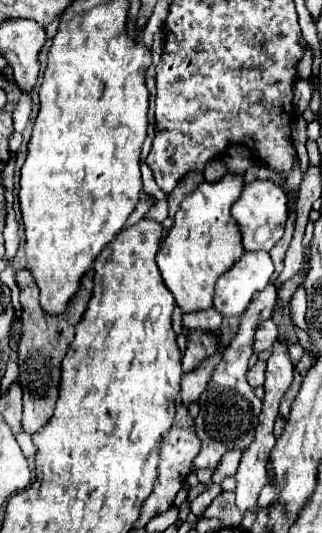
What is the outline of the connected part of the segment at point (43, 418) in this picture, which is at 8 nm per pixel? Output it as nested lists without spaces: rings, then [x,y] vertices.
[[[28,269],[16,273],[16,281],[20,287],[20,303],[22,303],[22,339],[18,345],[20,353],[20,377],[18,383],[24,391],[24,421],[22,427],[26,433],[36,433],[40,427],[48,423],[54,413],[54,405],[58,401],[58,383],[60,383],[60,363],[74,339],[74,327],[80,323],[88,301],[92,297],[92,277],[94,269],[90,269],[80,283],[80,289],[70,299],[68,307],[60,315],[48,315],[38,301],[40,289]]]

